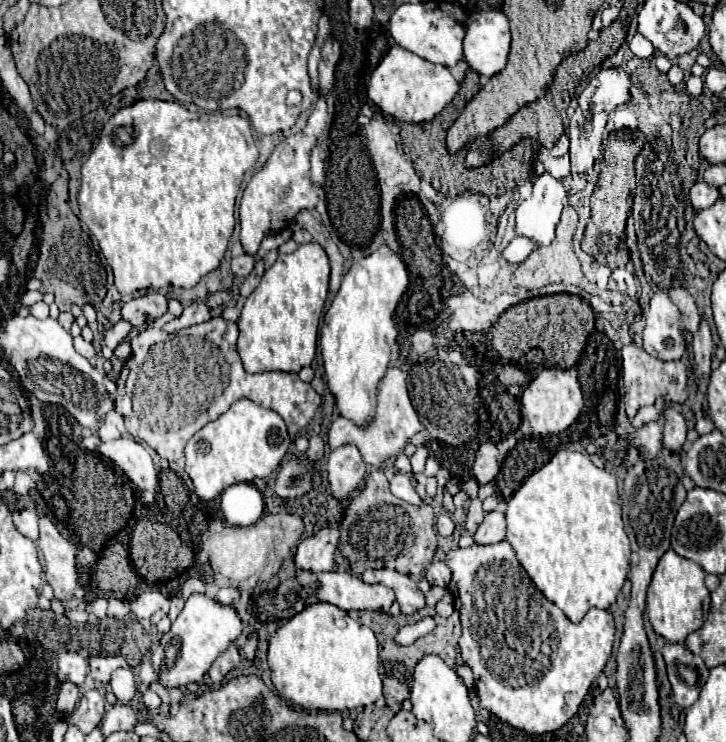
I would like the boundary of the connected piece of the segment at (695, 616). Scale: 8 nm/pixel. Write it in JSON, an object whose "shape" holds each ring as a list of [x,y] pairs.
{"shape":[[[669,549],[655,569],[651,585],[647,589],[647,617],[657,635],[663,635],[671,643],[683,643],[685,637],[697,631],[705,621],[705,611],[710,608],[710,591],[705,583],[705,571],[699,563],[693,563],[685,557],[679,557]]]}

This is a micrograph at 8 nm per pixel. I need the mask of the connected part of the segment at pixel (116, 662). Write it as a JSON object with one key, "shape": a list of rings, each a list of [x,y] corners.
{"shape":[[[89,657],[89,675],[97,685],[109,685],[109,677],[119,667],[129,667],[121,657]]]}

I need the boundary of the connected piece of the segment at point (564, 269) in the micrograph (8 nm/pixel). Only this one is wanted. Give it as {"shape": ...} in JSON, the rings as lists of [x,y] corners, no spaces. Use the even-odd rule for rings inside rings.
{"shape":[[[567,205],[563,209],[563,215],[561,215],[561,221],[557,225],[557,237],[553,239],[553,243],[549,247],[539,247],[535,249],[523,263],[508,264],[507,265],[507,277],[513,279],[513,285],[515,287],[523,287],[523,289],[537,289],[537,291],[529,291],[527,297],[537,297],[537,295],[553,295],[553,293],[571,293],[571,295],[579,295],[583,299],[589,299],[589,303],[595,314],[599,312],[605,312],[605,308],[608,308],[605,302],[599,296],[587,295],[585,291],[581,291],[579,287],[583,285],[583,271],[581,271],[581,265],[579,265],[579,259],[573,251],[573,235],[575,235],[575,229],[577,229],[577,211]],[[549,283],[557,283],[557,285],[549,285]],[[561,283],[569,283],[569,285],[561,285]],[[539,287],[545,287],[545,289],[539,289]]]}

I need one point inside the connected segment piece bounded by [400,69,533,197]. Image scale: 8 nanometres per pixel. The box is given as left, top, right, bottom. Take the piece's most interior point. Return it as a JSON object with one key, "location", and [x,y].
{"location":[425,145]}

